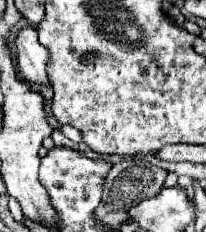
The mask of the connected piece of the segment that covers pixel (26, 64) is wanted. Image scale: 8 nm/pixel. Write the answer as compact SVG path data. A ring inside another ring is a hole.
M24 28L18 32L16 38L16 54L18 54L18 68L20 74L34 86L46 84L46 64L48 64L48 50L38 42L38 34L34 28Z

